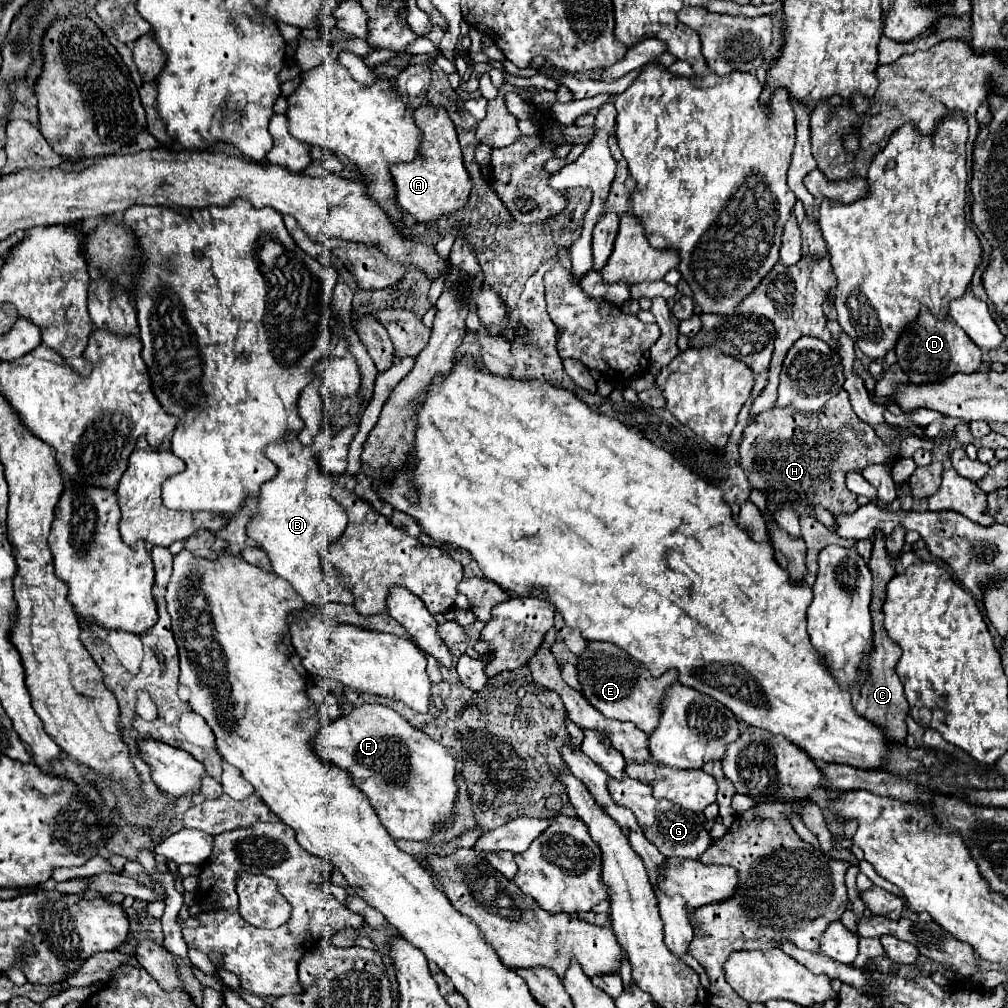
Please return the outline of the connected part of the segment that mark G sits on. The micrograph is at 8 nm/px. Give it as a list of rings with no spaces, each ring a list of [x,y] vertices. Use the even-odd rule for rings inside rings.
[[[625,776],[623,780],[609,778],[607,788],[611,790],[611,798],[613,798],[615,804],[619,804],[623,808],[629,808],[635,814],[643,834],[647,836],[649,842],[653,842],[659,848],[659,852],[663,856],[667,856],[667,858],[683,856],[683,858],[699,860],[701,854],[711,844],[711,836],[705,832],[705,828],[703,828],[703,824],[701,824],[701,820],[699,820],[699,816],[695,812],[685,810],[685,808],[681,808],[679,804],[675,804],[671,800],[653,798],[651,786]]]

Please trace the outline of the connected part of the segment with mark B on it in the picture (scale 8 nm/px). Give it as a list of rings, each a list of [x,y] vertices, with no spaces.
[[[327,422],[309,446],[301,444],[297,434],[287,434],[283,440],[265,446],[263,452],[277,466],[277,474],[261,486],[257,512],[251,516],[247,526],[249,538],[269,554],[273,572],[285,578],[305,604],[317,606],[327,602],[353,604],[353,594],[339,582],[341,576],[323,560],[327,544],[337,540],[347,526],[343,506],[331,496],[333,482],[317,460],[317,456],[329,448],[329,440],[335,434],[335,428]]]

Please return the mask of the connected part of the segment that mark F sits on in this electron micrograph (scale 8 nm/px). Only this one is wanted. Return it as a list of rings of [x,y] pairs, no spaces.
[[[361,704],[355,706],[349,714],[341,714],[337,720],[331,720],[327,724],[323,724],[323,730],[319,730],[319,734],[315,736],[315,752],[329,764],[329,766],[337,766],[341,770],[345,770],[351,778],[353,784],[369,798],[369,804],[375,808],[377,814],[381,814],[381,824],[385,826],[385,830],[391,834],[391,838],[403,838],[403,840],[425,840],[433,834],[433,826],[437,822],[445,822],[451,814],[451,810],[455,808],[455,798],[457,798],[457,786],[455,786],[455,760],[453,756],[447,752],[447,748],[443,748],[439,742],[431,740],[427,734],[423,734],[421,730],[413,728],[403,716],[399,716],[393,708],[383,706],[383,704]]]

